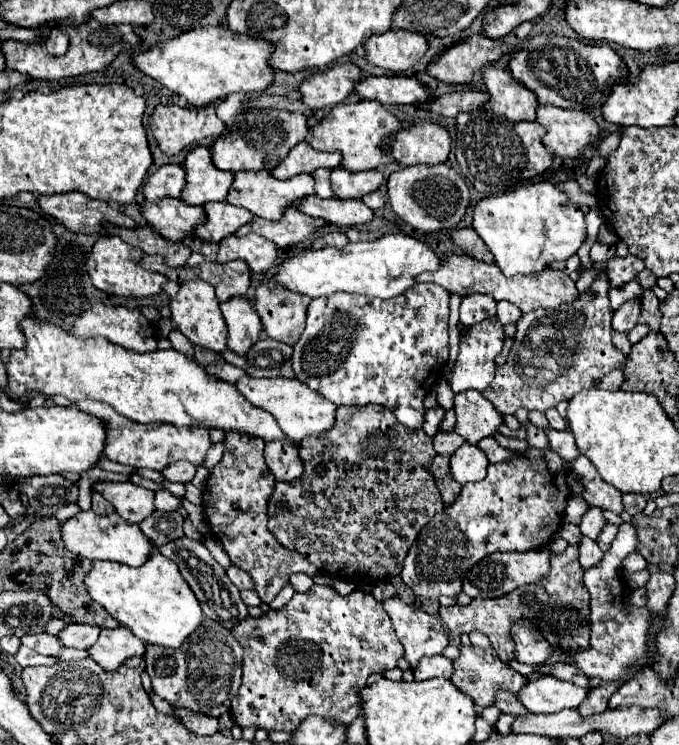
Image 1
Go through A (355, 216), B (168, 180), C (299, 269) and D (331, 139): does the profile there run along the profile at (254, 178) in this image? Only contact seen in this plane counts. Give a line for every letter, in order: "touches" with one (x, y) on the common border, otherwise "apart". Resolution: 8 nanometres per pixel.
A: touches (303, 197)
B: apart
C: apart
D: apart

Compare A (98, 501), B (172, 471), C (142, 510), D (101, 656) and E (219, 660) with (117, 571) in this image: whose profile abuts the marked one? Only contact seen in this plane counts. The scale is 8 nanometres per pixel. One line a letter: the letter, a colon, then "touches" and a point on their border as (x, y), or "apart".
A: apart
B: apart
C: apart
D: touches (133, 633)
E: touches (181, 644)

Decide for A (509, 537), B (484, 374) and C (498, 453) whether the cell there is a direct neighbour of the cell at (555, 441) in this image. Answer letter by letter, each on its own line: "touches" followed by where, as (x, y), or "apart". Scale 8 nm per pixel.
A: touches (562, 457)
B: apart
C: apart

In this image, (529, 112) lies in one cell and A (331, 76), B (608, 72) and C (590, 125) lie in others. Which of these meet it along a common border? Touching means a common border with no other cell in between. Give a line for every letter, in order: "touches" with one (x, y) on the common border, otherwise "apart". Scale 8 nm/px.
A: apart
B: touches (525, 85)
C: touches (536, 113)

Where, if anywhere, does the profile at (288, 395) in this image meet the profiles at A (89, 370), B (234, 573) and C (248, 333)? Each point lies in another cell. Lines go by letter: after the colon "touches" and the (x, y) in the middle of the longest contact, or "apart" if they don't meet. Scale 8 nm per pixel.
A: touches (265, 411)
B: apart
C: apart

